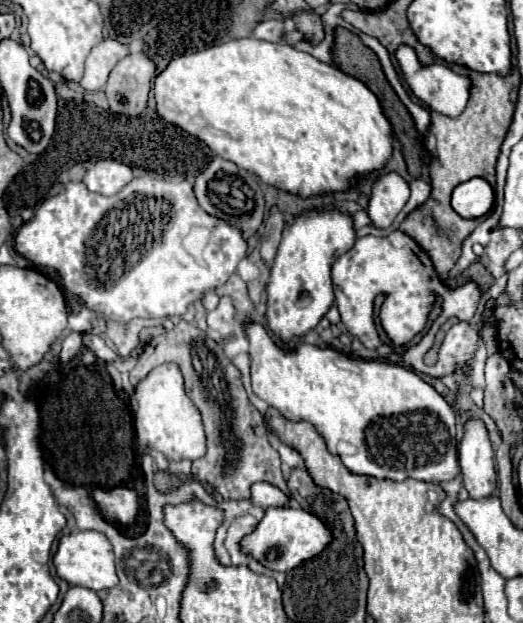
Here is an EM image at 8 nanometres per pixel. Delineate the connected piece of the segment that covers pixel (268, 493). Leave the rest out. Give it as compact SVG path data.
M257 483L251 489L251 501L263 509L267 507L283 507L289 503L289 499L285 497L285 493L269 483Z

